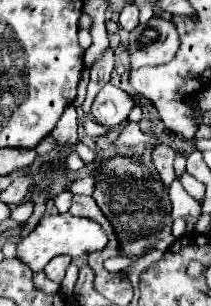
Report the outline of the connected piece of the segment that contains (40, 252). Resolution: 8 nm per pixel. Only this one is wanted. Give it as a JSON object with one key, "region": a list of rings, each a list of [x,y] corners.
{"region":[[[56,213],[56,215],[42,215],[40,223],[26,235],[20,237],[16,247],[16,259],[32,269],[32,273],[38,273],[46,267],[46,263],[56,255],[70,255],[80,257],[88,255],[90,251],[100,251],[108,243],[106,233],[102,227],[94,221],[74,217],[70,213]]]}

